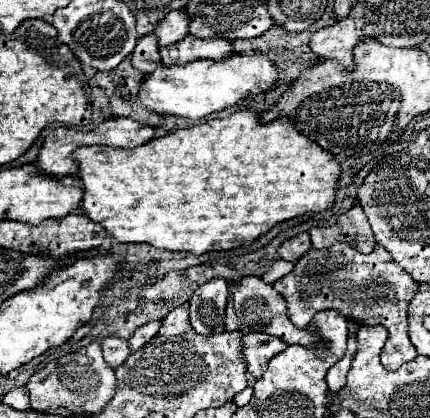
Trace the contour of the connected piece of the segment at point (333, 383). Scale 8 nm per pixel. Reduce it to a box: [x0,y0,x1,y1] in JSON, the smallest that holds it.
[326,332,358,392]

